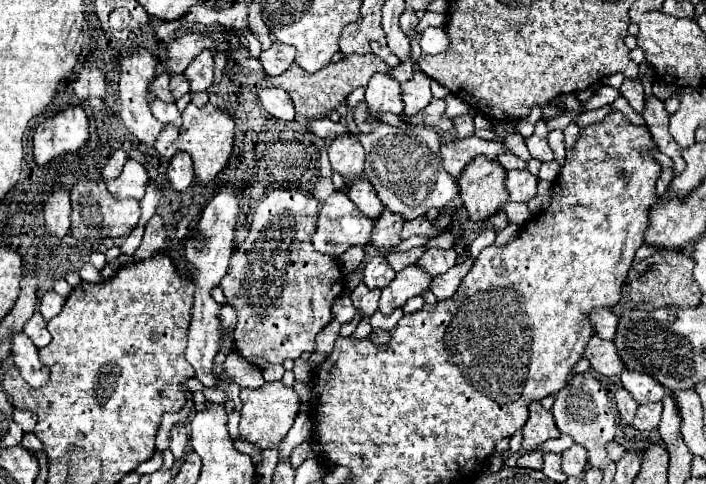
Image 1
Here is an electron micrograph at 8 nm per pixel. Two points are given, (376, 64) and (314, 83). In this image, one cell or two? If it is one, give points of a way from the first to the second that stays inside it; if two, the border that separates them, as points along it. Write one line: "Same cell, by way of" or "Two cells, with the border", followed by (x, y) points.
Same cell, by way of (368, 69), (339, 79)

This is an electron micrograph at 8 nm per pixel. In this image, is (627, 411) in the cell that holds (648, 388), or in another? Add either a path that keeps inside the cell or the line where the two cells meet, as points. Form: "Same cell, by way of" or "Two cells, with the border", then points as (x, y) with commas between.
Two cells, with the border (620, 387), (625, 388), (625, 390), (627, 390), (627, 392), (629, 392), (629, 394), (631, 394), (631, 396), (633, 396), (633, 398), (640, 405)

